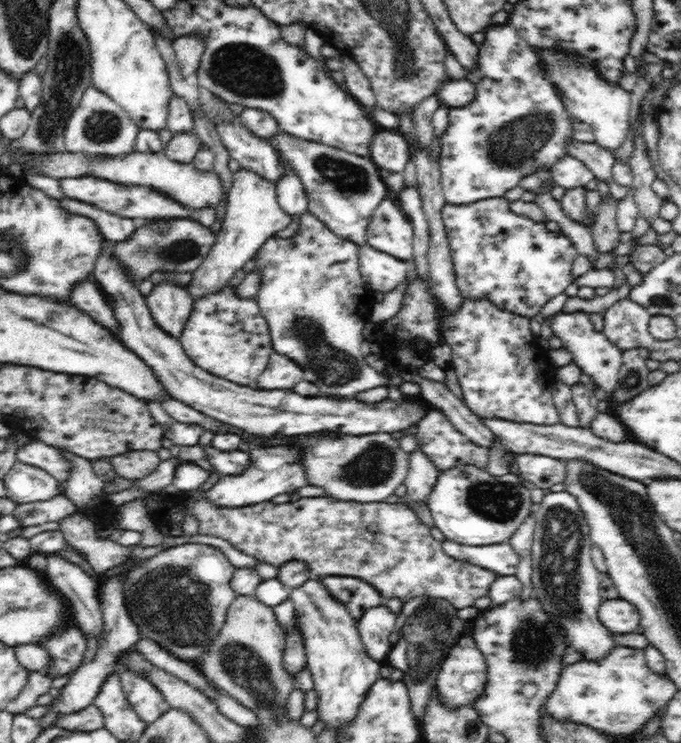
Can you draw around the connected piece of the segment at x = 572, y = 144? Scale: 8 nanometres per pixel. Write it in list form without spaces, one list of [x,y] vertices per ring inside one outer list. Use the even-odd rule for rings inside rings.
[[[573,138],[567,140],[565,149],[571,154],[574,160],[580,161],[593,172],[595,178],[608,183],[613,180],[612,167],[615,158],[612,153],[602,148],[598,143],[581,143]]]

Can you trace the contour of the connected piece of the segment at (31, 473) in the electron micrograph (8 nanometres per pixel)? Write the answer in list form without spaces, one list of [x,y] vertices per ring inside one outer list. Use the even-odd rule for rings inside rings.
[[[19,461],[4,479],[6,497],[17,504],[46,502],[62,495],[58,483],[48,472]]]

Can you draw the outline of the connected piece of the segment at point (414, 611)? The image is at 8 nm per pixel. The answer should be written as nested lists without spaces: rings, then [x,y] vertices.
[[[416,596],[404,602],[401,613],[394,624],[395,637],[385,663],[403,672],[401,681],[406,685],[410,695],[411,710],[418,726],[421,724],[428,699],[434,691],[438,671],[450,649],[458,639],[469,633],[470,622],[456,616],[458,608],[443,600],[430,596]]]

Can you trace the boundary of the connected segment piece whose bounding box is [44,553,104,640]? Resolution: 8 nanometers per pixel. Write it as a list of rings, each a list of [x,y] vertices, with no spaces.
[[[56,553],[45,555],[47,561],[47,570],[44,576],[48,583],[59,591],[61,596],[64,596],[71,607],[72,620],[82,629],[86,636],[99,636],[100,640],[103,637],[103,612],[101,611],[100,601],[98,600],[98,592],[96,592],[95,582],[80,566],[72,564],[70,560],[66,560]]]

